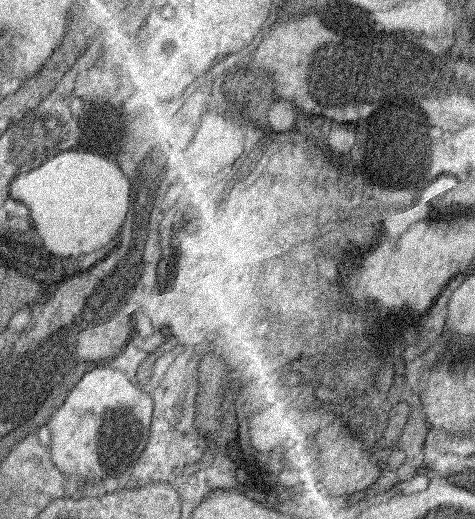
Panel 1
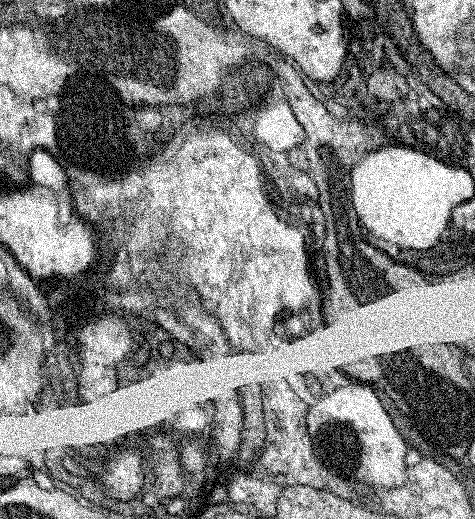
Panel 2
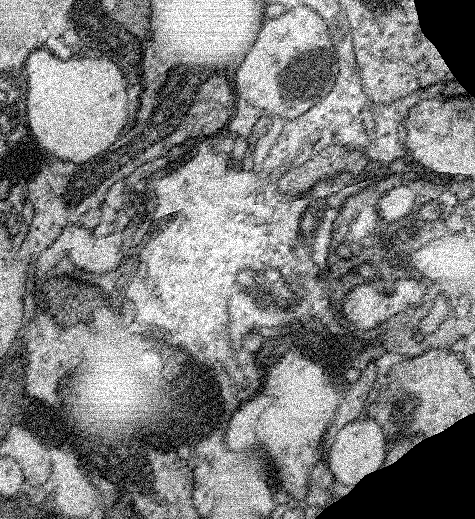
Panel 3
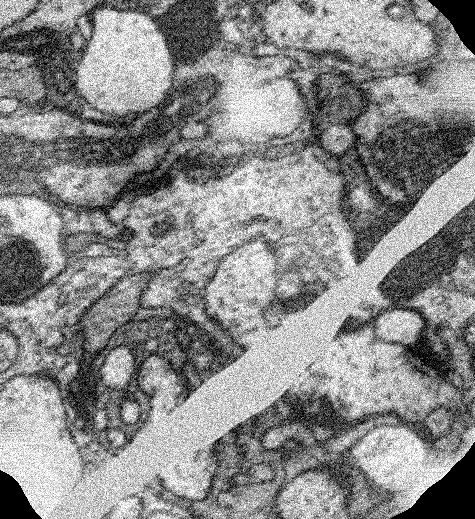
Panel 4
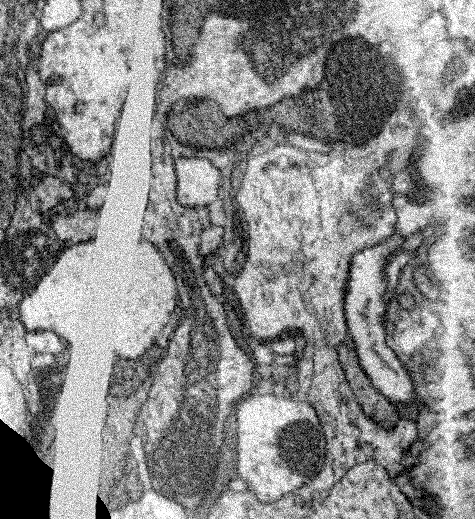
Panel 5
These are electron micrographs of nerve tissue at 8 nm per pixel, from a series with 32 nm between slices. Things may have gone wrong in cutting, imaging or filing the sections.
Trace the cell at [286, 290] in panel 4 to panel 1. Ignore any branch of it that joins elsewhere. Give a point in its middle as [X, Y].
[327, 268]

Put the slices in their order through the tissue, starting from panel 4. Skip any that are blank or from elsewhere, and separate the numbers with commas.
4, 1, 3, 2, 5

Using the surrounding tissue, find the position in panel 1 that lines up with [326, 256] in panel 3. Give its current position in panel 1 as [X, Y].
[288, 361]

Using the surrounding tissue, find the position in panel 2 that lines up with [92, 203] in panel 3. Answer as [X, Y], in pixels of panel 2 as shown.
[311, 163]

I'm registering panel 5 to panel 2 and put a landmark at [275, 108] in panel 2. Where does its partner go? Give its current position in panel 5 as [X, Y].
[187, 158]

